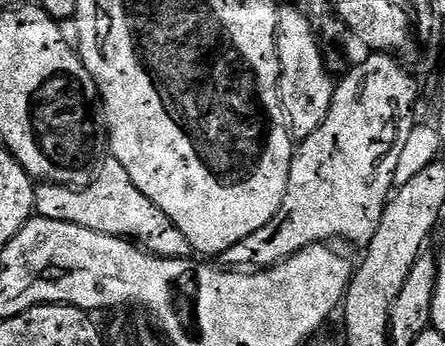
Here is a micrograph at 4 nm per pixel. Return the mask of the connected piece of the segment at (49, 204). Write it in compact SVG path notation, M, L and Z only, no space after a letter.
M103 180L83 188L55 186L52 182L37 185L35 213L46 220L62 220L62 224L78 224L78 228L90 228L90 232L106 232L129 239L160 258L189 257L193 253L192 245L178 232L174 220L170 220L154 200L142 196L131 182L121 182L120 190Z

